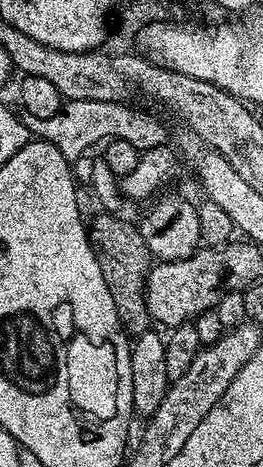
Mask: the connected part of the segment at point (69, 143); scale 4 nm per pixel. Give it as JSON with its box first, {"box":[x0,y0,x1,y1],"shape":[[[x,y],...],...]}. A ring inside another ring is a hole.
{"box":[32,99,168,159],"shape":[[[83,99],[79,101],[67,100],[61,109],[55,112],[50,118],[39,118],[32,123],[33,130],[38,139],[55,144],[59,152],[67,159],[76,159],[77,150],[85,150],[88,146],[104,143],[111,138],[127,140],[139,152],[150,150],[153,147],[164,145],[168,139],[161,123],[151,124],[141,118],[133,110],[115,110],[110,103],[90,101]]]}

